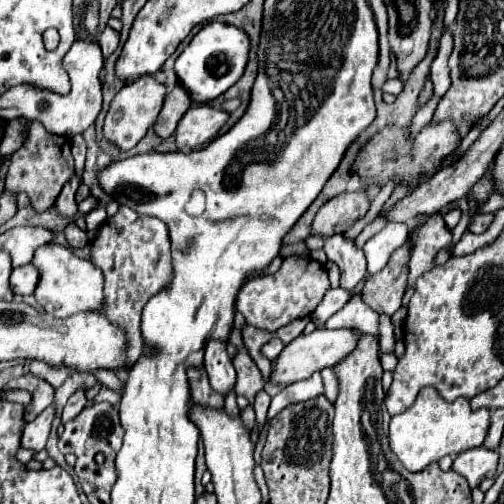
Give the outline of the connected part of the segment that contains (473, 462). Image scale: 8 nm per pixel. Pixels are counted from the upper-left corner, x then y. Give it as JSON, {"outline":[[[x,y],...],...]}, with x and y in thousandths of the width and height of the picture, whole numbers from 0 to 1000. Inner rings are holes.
{"outline":[[[960,885],[925,893],[901,909],[897,933],[925,948],[933,972],[940,972],[960,948],[976,948],[988,925],[988,897]]]}

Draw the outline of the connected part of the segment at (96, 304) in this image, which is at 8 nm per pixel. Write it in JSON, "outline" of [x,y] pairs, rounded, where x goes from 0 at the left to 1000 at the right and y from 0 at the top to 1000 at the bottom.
{"outline":[[[99,480],[83,484],[63,512],[63,528],[75,536],[79,556],[67,575],[71,599],[107,631],[131,631],[163,615],[194,615],[206,599],[206,548],[194,528],[175,516],[163,516],[139,500],[139,492]]]}

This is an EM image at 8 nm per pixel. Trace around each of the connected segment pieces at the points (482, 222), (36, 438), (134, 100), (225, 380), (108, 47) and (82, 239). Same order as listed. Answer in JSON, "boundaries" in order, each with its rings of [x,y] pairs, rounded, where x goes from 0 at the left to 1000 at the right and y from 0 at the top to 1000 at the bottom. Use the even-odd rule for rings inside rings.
{"boundaries":[[[[968,421],[968,425],[952,425],[948,433],[940,433],[940,440],[937,440],[937,448],[933,448],[933,456],[940,460],[940,464],[956,464],[972,444],[976,444],[976,437],[980,437],[980,421]]],[[[99,802],[91,813],[83,813],[63,837],[52,841],[48,849],[48,865],[44,865],[44,885],[60,889],[60,893],[83,893],[91,885],[95,861],[99,861],[99,845],[103,833],[111,825],[111,806]]],[[[282,151],[258,167],[250,167],[222,198],[218,206],[218,218],[210,226],[210,238],[206,238],[206,274],[226,286],[230,294],[238,294],[242,302],[246,298],[258,298],[266,294],[294,262],[294,254],[306,246],[317,214],[321,214],[321,198],[329,190],[329,175],[325,167],[310,163],[306,151]]],[[[417,675],[417,683],[409,683],[405,730],[425,778],[452,786],[452,778],[468,766],[468,734],[460,726],[460,710],[448,698],[448,683],[433,675]]],[[[210,52],[210,56],[206,56],[206,63],[194,71],[194,87],[202,91],[206,115],[210,115],[210,111],[218,111],[218,107],[230,99],[230,91],[234,91],[234,63],[230,63],[226,56]]],[[[139,440],[127,452],[127,464],[131,464],[131,476],[135,476],[139,488],[171,488],[175,484],[175,464],[167,456],[159,456],[151,448],[151,440]]]]}

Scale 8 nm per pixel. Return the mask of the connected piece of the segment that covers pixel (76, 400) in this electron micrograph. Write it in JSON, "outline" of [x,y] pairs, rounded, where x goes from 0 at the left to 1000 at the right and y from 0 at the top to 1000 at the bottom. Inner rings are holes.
{"outline":[[[155,770],[131,798],[127,813],[123,813],[123,837],[135,837],[143,833],[147,825],[155,825],[155,817],[175,802],[171,794],[171,770]]]}

